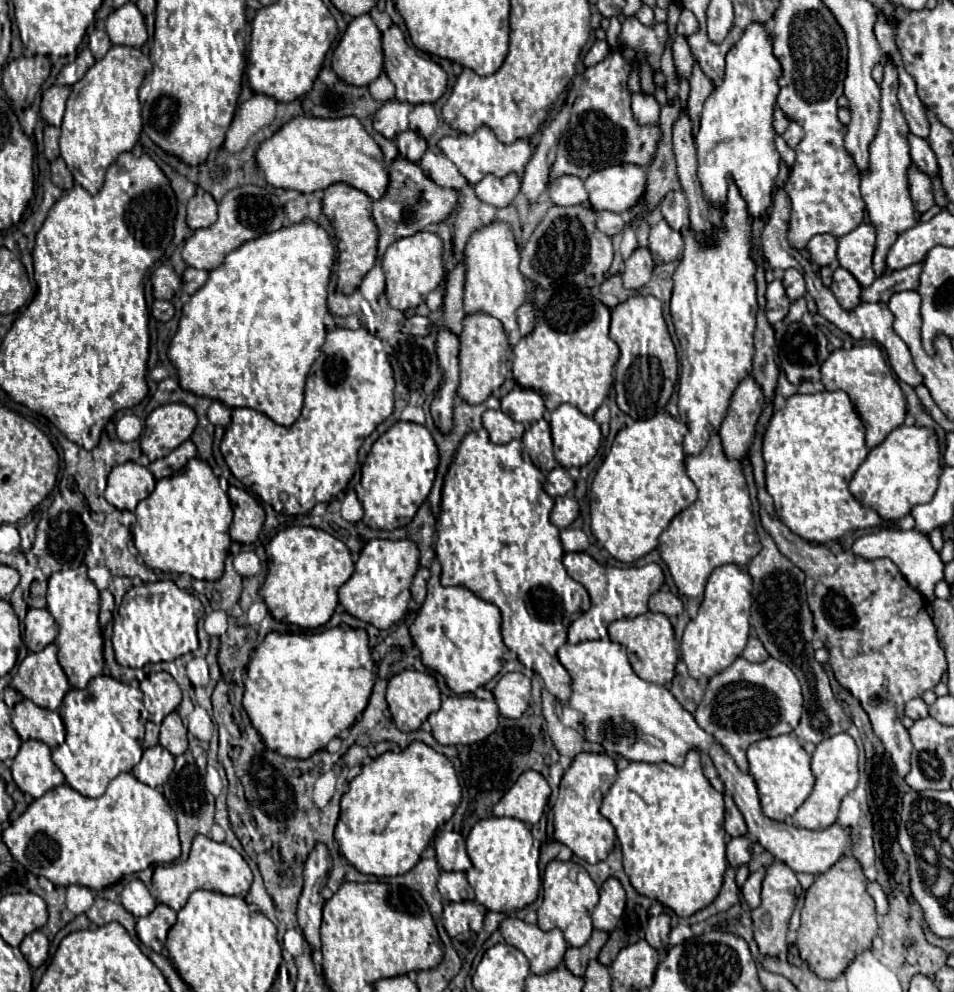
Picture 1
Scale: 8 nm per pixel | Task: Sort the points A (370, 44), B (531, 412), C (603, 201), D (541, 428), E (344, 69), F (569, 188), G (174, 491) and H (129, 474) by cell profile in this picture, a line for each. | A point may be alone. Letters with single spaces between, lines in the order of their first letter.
A E
B
C
D
F
G
H

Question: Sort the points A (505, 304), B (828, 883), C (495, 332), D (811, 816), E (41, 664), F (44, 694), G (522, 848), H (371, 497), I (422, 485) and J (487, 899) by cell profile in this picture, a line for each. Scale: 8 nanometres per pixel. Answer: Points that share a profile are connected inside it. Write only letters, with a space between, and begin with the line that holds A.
A
B
C
D
E F
G J
H I

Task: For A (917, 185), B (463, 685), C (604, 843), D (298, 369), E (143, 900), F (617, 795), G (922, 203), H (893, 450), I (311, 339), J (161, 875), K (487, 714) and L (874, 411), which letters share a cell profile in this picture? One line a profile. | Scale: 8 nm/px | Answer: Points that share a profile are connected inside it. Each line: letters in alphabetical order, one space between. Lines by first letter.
A G
B
C
D I
E
F
H
J
K
L

